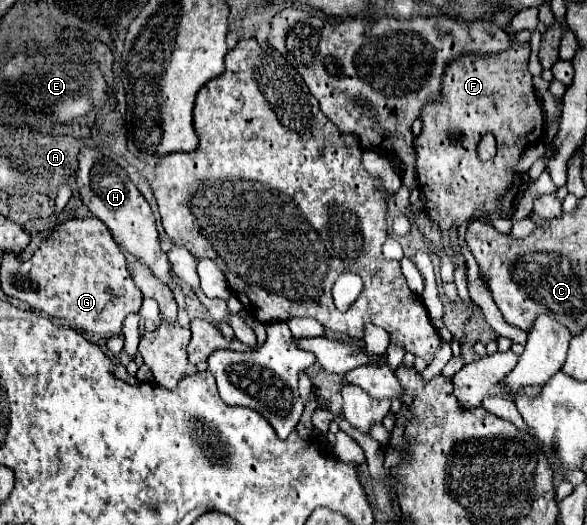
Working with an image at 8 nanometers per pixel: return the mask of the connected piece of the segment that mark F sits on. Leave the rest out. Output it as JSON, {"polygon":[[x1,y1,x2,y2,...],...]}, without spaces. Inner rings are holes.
{"polygon":[[514,34,510,36,512,36,510,48,498,54,460,54,454,60,450,60,442,76,440,96,424,104,420,114,424,128,422,128,422,134,414,140,416,158,418,158,416,160,418,184,426,194,426,214,434,222,438,222,438,226,442,228,444,248,450,258,454,258,454,252,448,240,450,226,464,224,474,210,484,210,488,218,498,218,498,212,496,212,498,198,506,192,506,188,512,186,512,180,514,180,514,174,510,174,510,168,518,162,524,148,544,138,544,116,534,94,532,74,528,72,530,44,520,44,518,40,514,40],[488,132,496,136,498,152,492,162,478,162,476,144]]}

